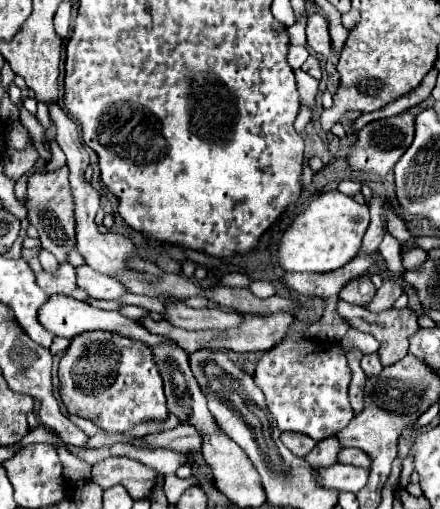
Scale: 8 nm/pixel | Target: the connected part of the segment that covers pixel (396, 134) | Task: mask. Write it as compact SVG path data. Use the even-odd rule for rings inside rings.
M409 112L399 114L399 116L391 116L391 118L385 118L379 122L371 122L359 130L357 144L353 146L351 156L349 156L349 164L353 168L371 170L379 176L385 176L397 164L397 160L405 154L405 150L411 146L413 134L415 134L415 116Z

